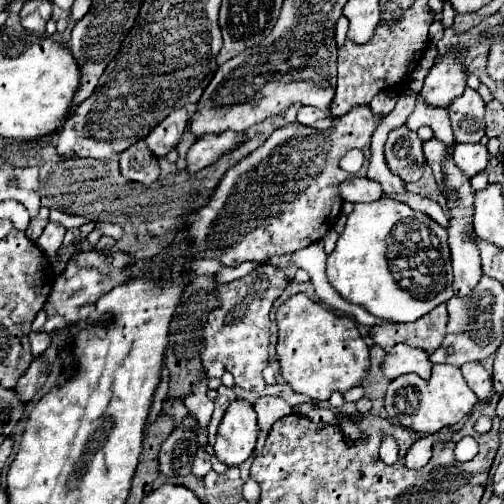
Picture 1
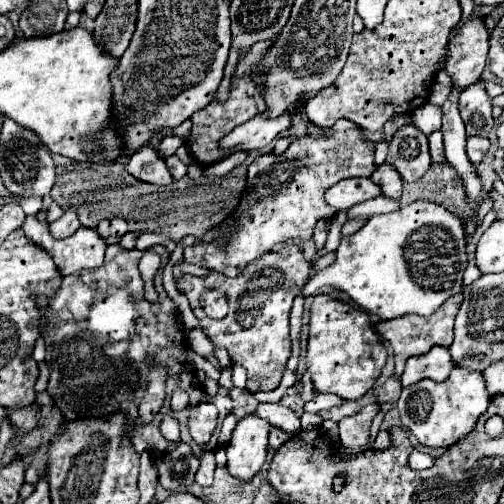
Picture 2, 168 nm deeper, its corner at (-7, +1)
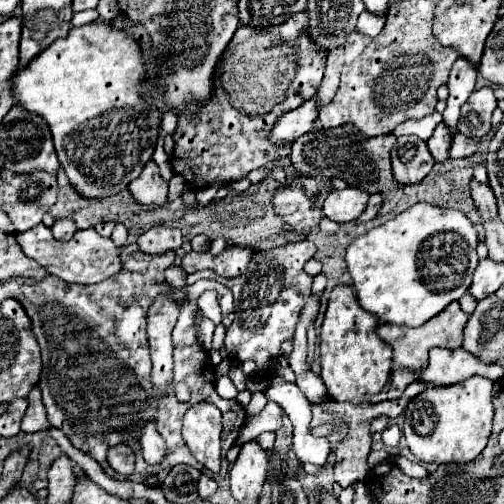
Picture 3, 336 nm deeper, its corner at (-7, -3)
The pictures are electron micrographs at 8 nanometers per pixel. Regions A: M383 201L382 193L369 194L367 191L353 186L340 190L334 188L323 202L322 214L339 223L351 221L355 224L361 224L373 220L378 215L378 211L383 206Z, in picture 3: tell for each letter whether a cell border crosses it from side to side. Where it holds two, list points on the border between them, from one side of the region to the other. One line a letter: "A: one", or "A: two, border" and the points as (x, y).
A: two, border (370, 194), (366, 206), (354, 221)

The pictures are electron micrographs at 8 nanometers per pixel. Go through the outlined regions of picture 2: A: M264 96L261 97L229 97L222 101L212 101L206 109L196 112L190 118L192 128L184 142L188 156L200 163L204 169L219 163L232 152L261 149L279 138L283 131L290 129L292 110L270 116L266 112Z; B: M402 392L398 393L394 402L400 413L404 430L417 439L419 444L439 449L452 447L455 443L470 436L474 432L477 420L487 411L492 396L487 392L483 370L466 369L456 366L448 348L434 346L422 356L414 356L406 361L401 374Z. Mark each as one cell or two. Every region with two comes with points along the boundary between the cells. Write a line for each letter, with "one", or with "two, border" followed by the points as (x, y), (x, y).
A: two, border (264, 111), (235, 126), (221, 140), (220, 146), (231, 152)
B: two, border (455, 365), (449, 375), (443, 380), (423, 378), (402, 388)

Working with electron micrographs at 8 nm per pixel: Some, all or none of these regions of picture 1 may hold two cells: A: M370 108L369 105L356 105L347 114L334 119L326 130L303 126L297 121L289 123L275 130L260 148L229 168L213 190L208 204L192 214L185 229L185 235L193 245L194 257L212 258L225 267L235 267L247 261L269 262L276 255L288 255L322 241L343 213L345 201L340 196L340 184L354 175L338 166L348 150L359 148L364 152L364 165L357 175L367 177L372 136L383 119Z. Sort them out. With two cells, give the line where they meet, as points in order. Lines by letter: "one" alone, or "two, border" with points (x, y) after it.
A: one

